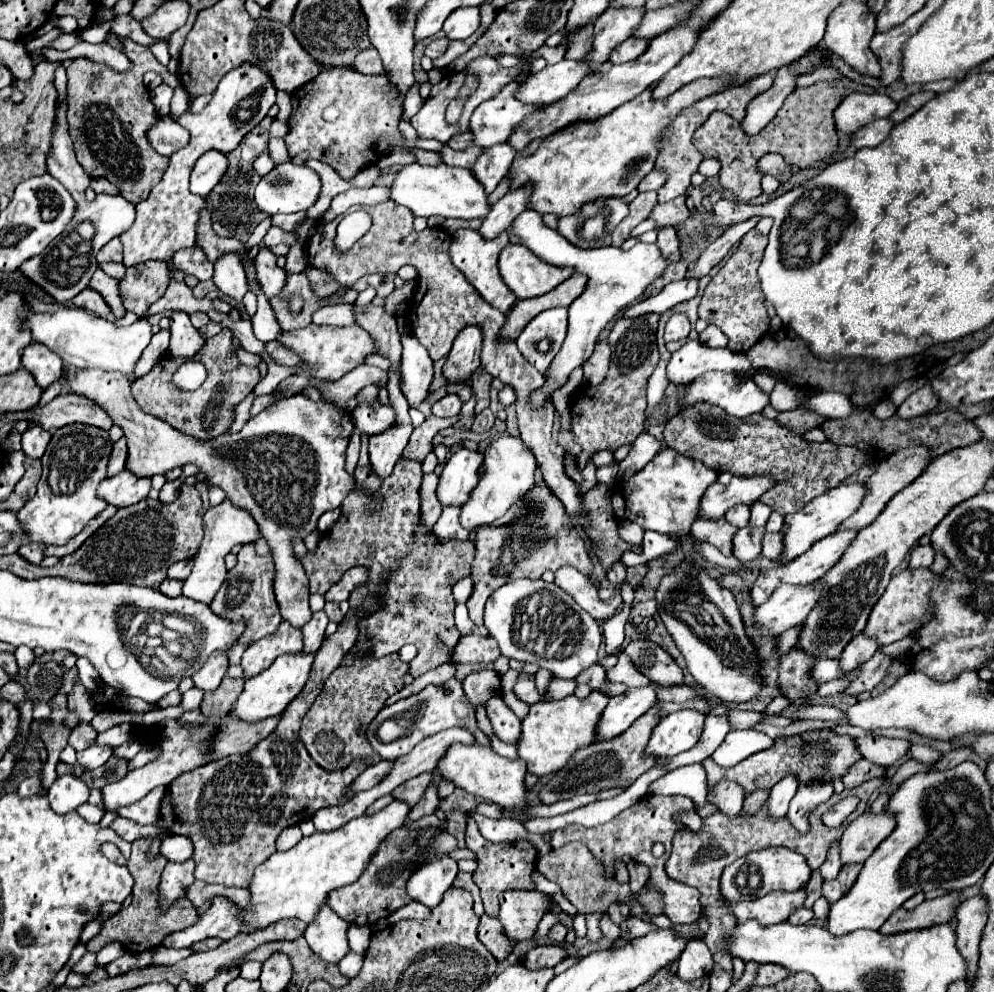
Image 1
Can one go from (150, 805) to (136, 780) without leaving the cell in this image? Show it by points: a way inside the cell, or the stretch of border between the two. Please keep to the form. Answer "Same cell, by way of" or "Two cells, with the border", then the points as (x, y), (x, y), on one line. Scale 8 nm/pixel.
Two cells, with the border (115, 812), (119, 807), (131, 805), (131, 803), (143, 799), (155, 787), (163, 786), (166, 788)

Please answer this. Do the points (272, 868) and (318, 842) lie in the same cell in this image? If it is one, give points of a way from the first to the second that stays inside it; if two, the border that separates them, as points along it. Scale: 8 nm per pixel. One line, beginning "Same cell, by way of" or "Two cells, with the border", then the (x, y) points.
Same cell, by way of (305, 859)

